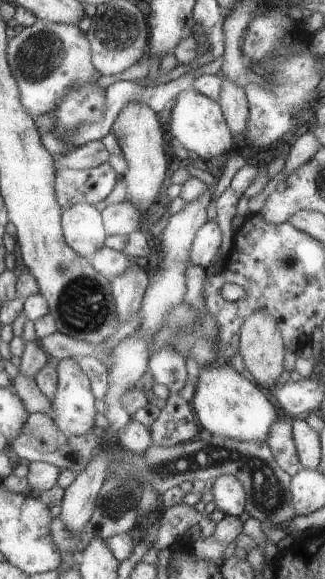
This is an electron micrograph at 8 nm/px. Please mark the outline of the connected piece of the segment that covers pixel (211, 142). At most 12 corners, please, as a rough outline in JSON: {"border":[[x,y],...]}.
{"border":[[192,88],[166,128],[199,159],[227,155],[238,137],[220,105]]}

